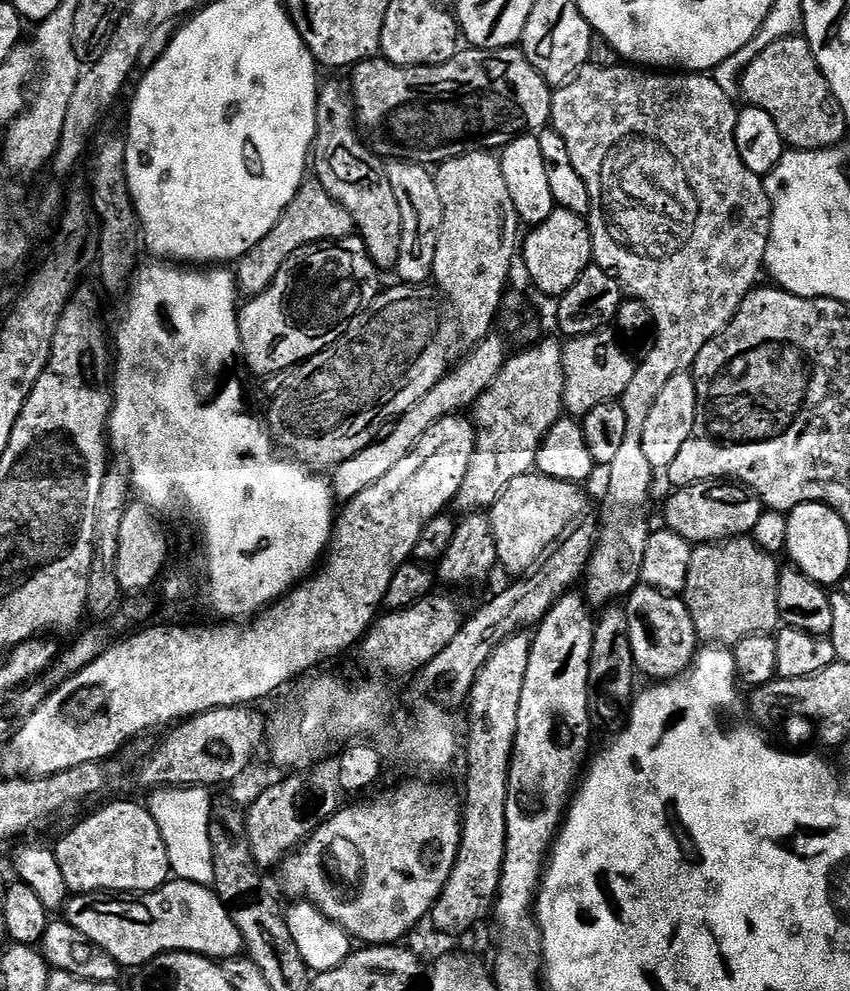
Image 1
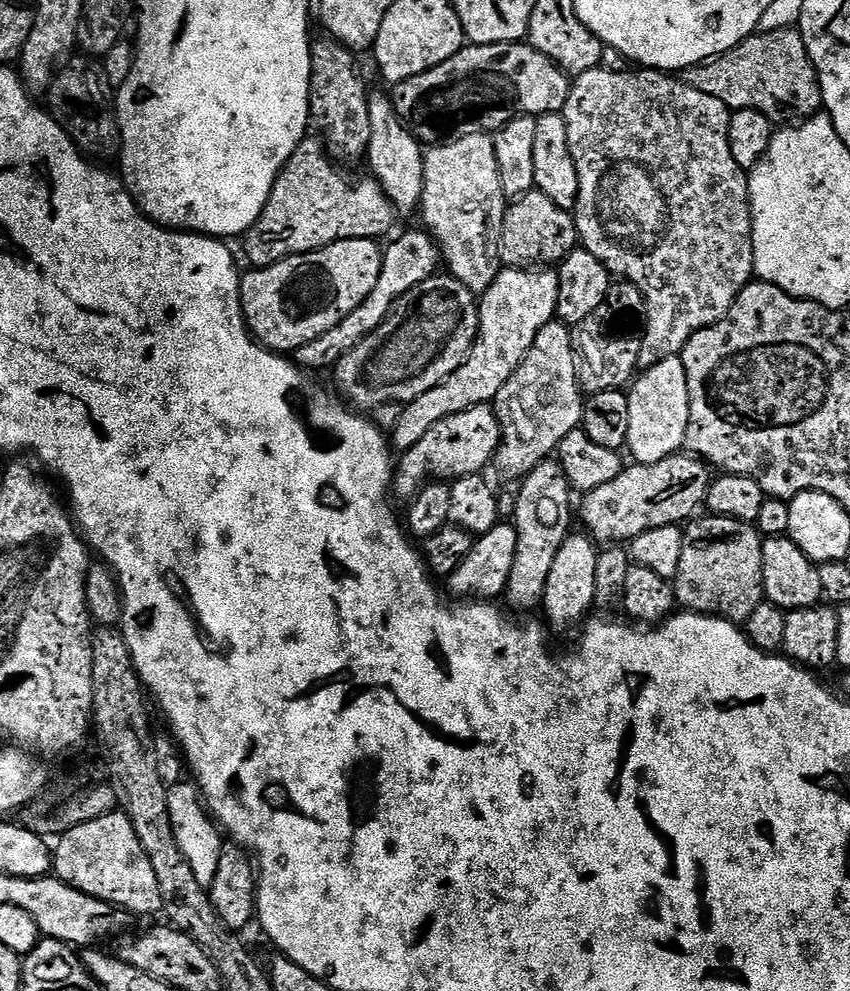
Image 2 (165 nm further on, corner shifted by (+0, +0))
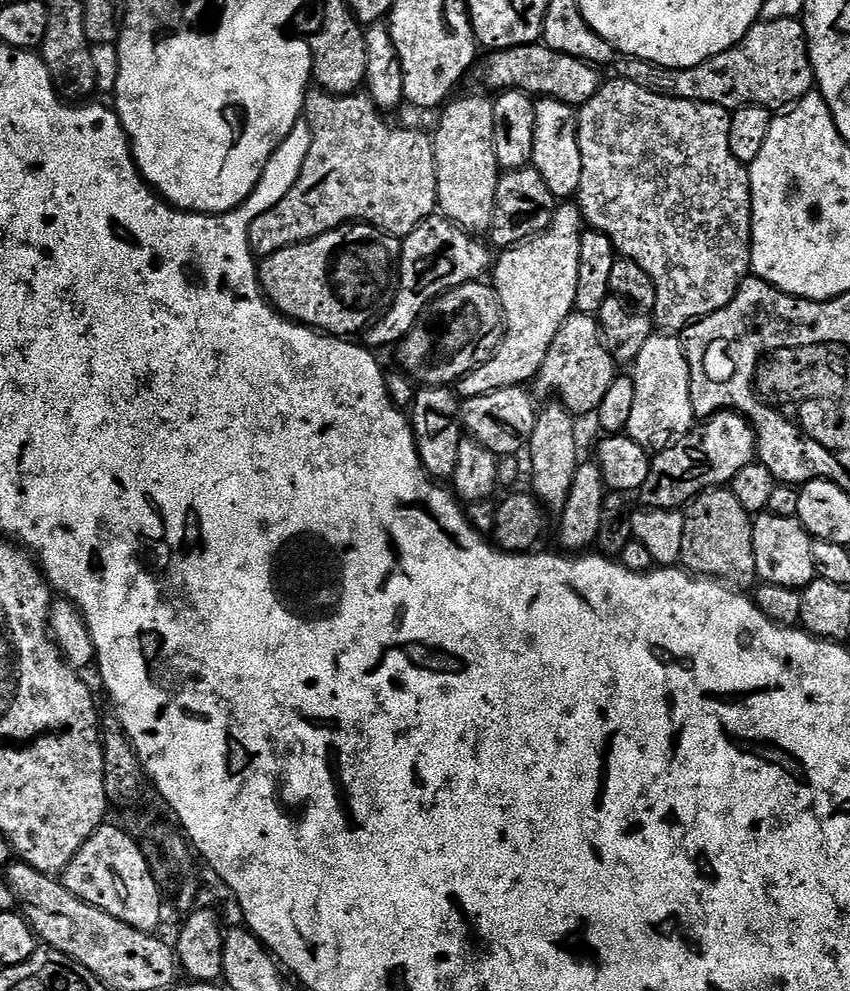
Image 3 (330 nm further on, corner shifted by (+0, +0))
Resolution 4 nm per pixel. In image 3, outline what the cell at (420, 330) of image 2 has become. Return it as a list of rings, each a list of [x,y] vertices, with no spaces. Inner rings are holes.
[[[484,282],[463,284],[449,292],[443,292],[437,300],[428,305],[420,320],[412,329],[403,333],[398,345],[400,364],[424,386],[452,386],[459,382],[467,372],[482,366],[495,354],[497,346],[504,339],[504,307],[496,297],[495,287]]]

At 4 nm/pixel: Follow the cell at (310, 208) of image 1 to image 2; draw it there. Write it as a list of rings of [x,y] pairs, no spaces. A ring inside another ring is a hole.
[[[306,138],[298,145],[280,172],[280,177],[274,182],[272,193],[258,222],[254,222],[254,226],[243,237],[244,252],[248,255],[252,268],[265,268],[288,256],[316,252],[339,240],[376,240],[391,230],[392,223],[398,219],[398,213],[388,196],[380,189],[377,180],[347,180],[339,170],[341,171],[337,161],[329,156],[323,139]]]

